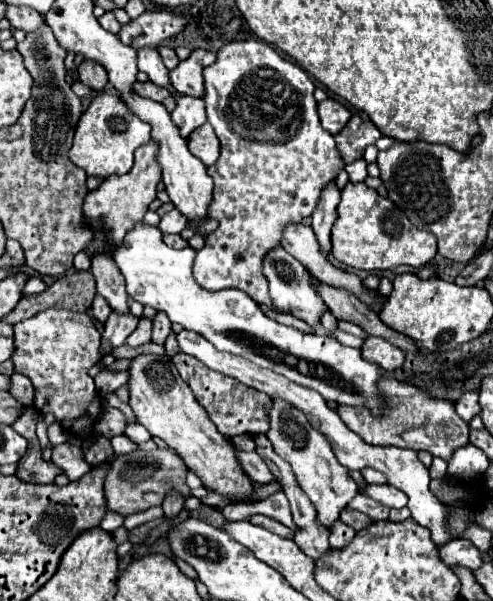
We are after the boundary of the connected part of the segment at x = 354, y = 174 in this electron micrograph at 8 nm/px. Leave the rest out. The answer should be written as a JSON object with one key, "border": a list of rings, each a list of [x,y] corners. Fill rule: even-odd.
{"border":[[[356,160],[356,162],[352,162],[352,164],[348,164],[348,166],[344,166],[344,170],[348,172],[348,180],[350,182],[364,182],[364,178],[368,176],[368,172],[366,172],[366,162],[364,160]]]}

